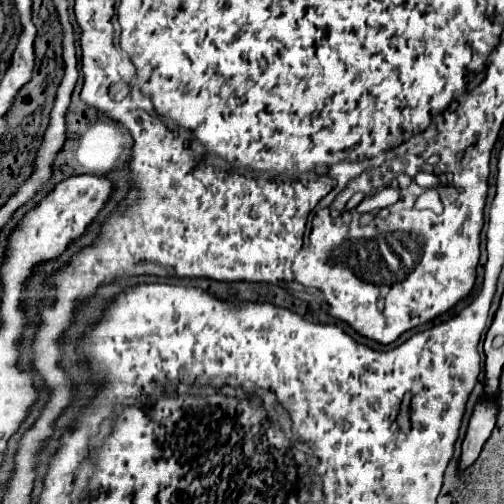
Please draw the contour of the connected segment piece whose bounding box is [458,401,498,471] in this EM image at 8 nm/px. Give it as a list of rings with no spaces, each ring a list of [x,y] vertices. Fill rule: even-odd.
[[[482,401],[476,405],[476,409],[470,417],[466,439],[462,443],[462,455],[460,455],[458,471],[468,469],[478,459],[484,443],[488,441],[494,425],[496,425],[496,411],[498,411],[498,405],[492,401]]]

